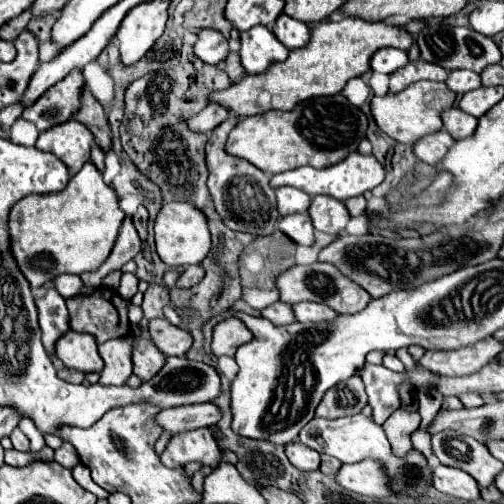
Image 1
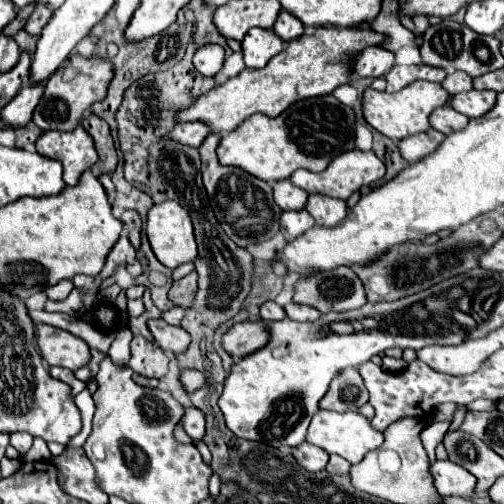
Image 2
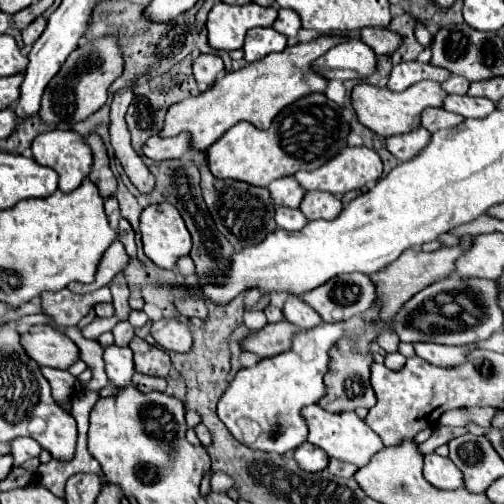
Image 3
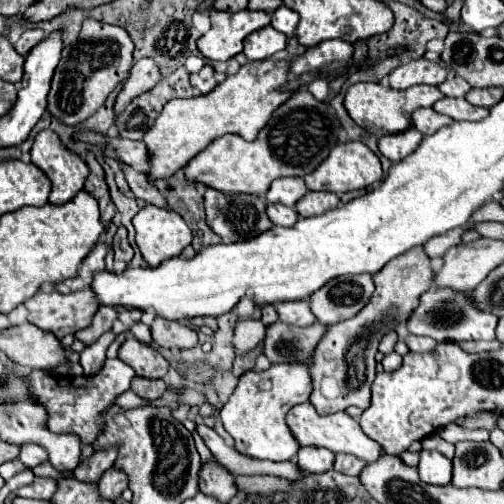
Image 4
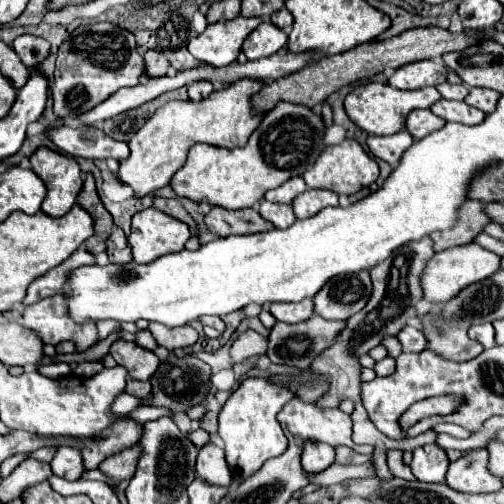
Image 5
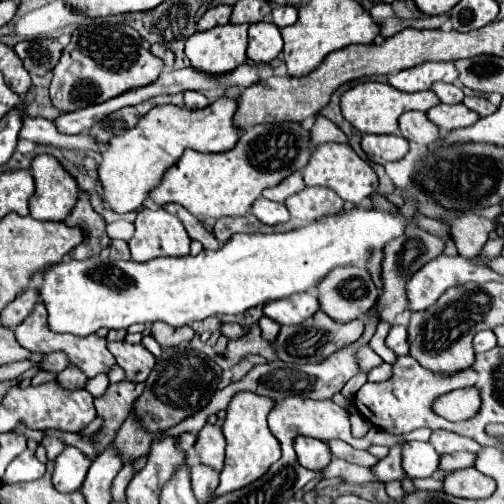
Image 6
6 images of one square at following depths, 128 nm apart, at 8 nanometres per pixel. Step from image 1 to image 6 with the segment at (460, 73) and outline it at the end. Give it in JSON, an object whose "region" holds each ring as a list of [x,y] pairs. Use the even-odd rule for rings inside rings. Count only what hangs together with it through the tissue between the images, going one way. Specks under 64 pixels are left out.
{"region":[[[436,82],[432,86],[432,90],[438,94],[440,102],[444,104],[456,104],[456,102],[462,102],[464,100],[464,92],[458,84],[448,84],[448,82]]]}

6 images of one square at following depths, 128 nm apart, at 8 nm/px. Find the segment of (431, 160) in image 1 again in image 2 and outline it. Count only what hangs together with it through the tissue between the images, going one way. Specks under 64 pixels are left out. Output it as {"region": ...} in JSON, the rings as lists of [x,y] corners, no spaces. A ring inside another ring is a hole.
{"region":[[[430,128],[428,132],[422,132],[422,134],[414,134],[410,138],[404,138],[398,142],[398,148],[400,148],[400,154],[408,160],[408,162],[416,162],[416,160],[422,160],[426,158],[428,154],[432,154],[442,142],[444,142],[444,134]]]}

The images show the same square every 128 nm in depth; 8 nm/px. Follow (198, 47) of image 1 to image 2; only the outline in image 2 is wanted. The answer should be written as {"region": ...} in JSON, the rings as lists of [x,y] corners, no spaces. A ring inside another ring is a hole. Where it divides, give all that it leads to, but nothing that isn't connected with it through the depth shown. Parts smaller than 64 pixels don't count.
{"region":[[[204,44],[194,54],[194,66],[204,76],[216,76],[216,72],[224,64],[224,56],[226,56],[226,52],[220,44]]]}

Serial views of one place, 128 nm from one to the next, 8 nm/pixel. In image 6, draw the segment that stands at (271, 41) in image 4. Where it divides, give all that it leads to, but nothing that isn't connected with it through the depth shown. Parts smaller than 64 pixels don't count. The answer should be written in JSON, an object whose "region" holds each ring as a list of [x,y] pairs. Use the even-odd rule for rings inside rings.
{"region":[[[256,22],[248,32],[246,56],[252,62],[272,62],[282,50],[280,28],[272,22]]]}

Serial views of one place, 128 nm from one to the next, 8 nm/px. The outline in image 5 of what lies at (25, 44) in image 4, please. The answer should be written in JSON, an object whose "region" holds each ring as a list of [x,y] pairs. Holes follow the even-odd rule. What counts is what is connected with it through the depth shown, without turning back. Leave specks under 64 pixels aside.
{"region":[[[24,34],[24,36],[18,36],[12,42],[12,48],[20,56],[20,60],[32,70],[32,68],[36,68],[38,64],[44,62],[44,58],[48,56],[50,44],[44,38],[38,38],[38,36],[32,36],[32,34]]]}

